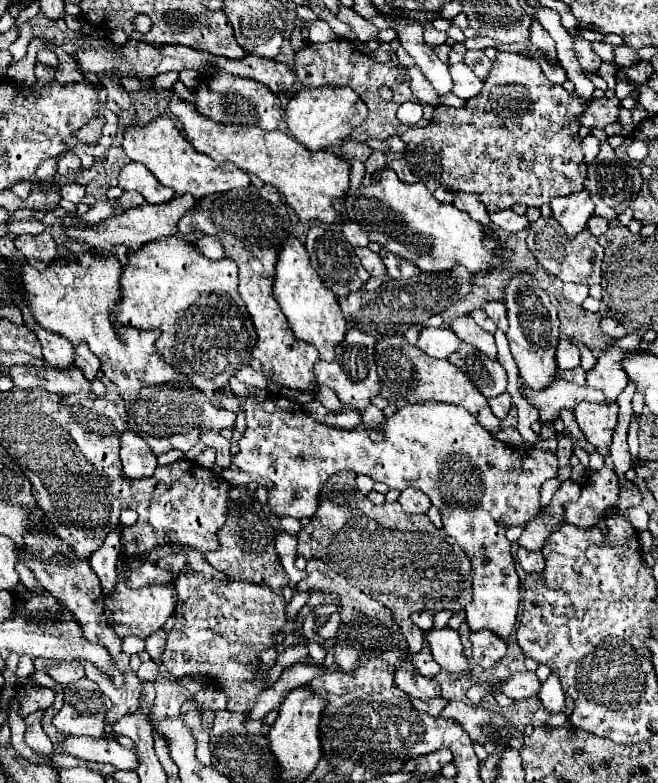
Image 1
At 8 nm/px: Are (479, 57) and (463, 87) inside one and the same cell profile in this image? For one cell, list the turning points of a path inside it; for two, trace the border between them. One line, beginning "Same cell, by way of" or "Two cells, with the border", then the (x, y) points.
Two cells, with the border (462, 63), (466, 64), (466, 66), (468, 66), (468, 68), (470, 68), (475, 73), (475, 75), (483, 82)

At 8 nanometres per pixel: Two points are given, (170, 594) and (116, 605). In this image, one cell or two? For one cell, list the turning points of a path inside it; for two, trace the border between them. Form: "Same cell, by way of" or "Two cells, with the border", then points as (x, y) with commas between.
Same cell, by way of (149, 601)

